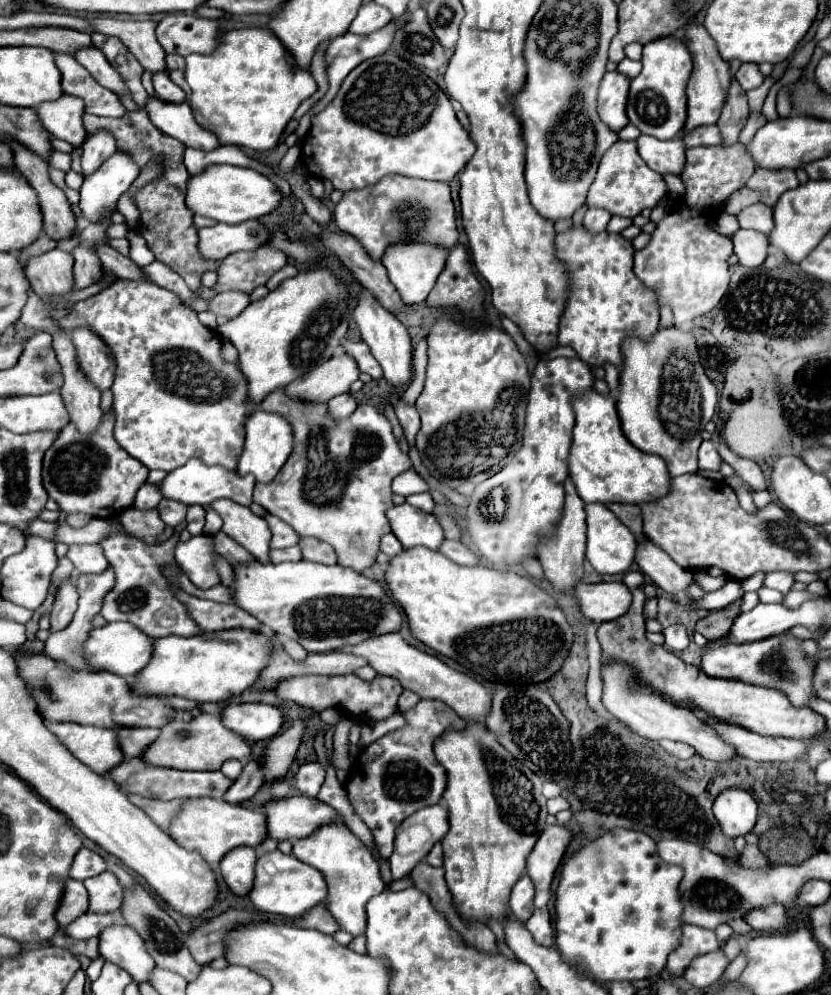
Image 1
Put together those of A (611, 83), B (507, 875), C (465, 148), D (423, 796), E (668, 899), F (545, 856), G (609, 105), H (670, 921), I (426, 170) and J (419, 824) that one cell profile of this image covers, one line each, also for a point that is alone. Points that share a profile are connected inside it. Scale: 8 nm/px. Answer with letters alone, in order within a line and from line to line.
A G
B
C I
D
E H
F
J

